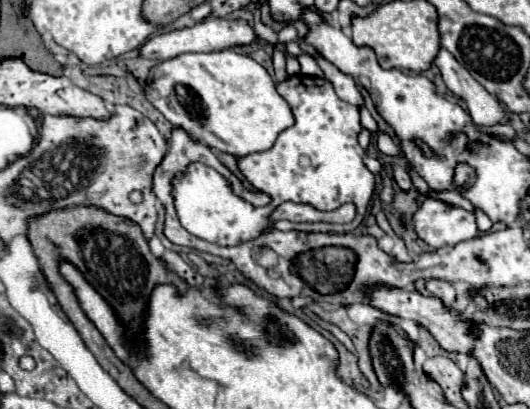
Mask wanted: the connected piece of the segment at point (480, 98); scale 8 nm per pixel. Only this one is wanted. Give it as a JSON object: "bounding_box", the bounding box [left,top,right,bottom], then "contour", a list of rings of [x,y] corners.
{"bounding_box":[436,49,510,125],"contour":[[[440,49],[436,61],[446,87],[466,101],[468,113],[474,119],[476,125],[498,125],[498,123],[510,123],[510,115],[502,109],[500,101],[490,95],[446,49]]]}

